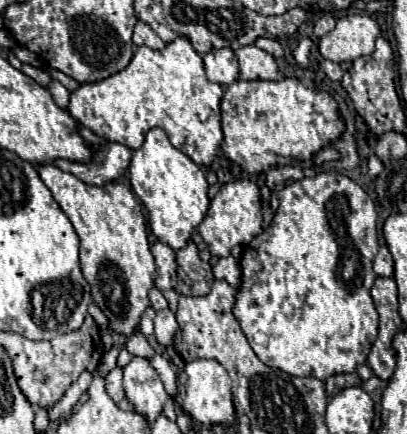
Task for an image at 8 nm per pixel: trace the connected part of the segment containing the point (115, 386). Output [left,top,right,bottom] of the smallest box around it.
[106,368,124,402]

